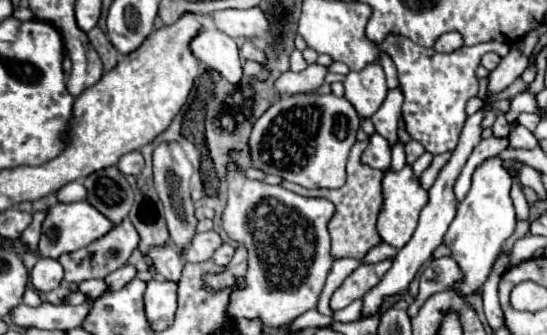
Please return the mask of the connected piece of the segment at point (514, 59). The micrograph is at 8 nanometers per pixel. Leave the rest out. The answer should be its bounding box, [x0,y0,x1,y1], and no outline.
[488,47,528,93]

